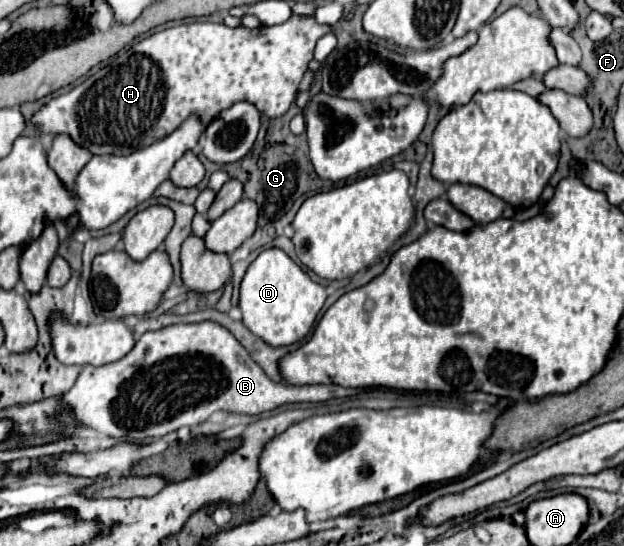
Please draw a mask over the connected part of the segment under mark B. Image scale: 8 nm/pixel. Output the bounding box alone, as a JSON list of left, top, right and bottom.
[63,322,357,440]

